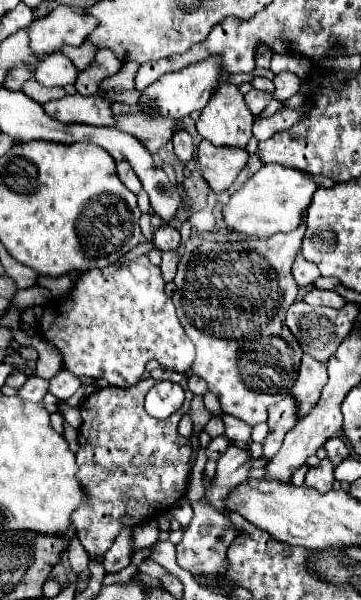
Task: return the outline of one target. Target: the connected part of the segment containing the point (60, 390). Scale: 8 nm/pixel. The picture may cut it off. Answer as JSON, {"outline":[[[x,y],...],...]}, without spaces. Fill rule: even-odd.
{"outline":[[[60,370],[54,378],[50,378],[50,392],[56,398],[70,398],[80,388],[80,380],[68,370]]]}

